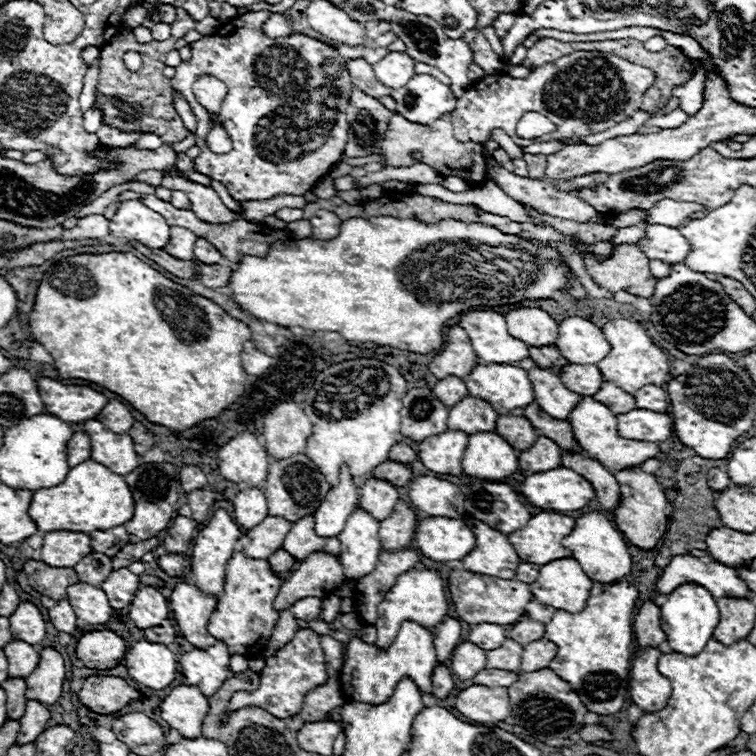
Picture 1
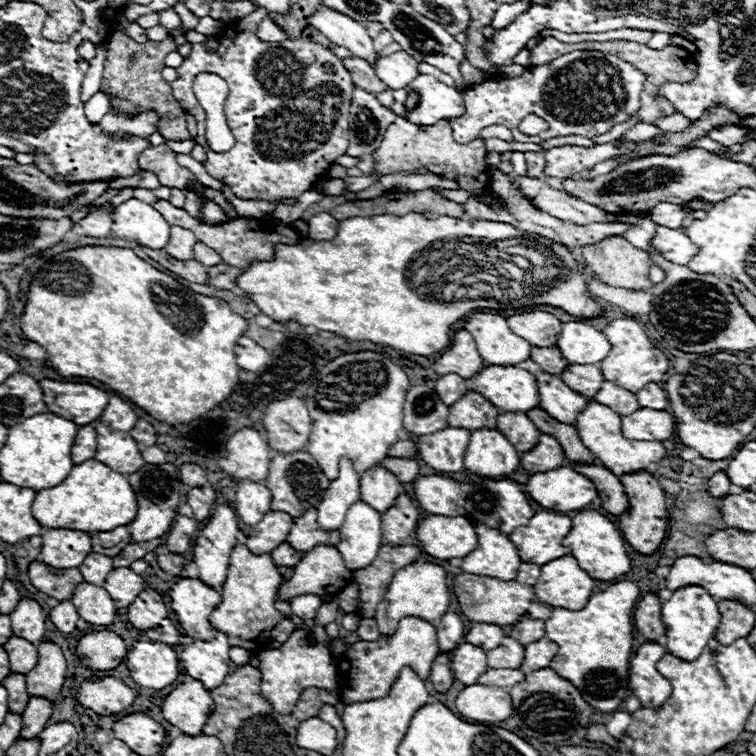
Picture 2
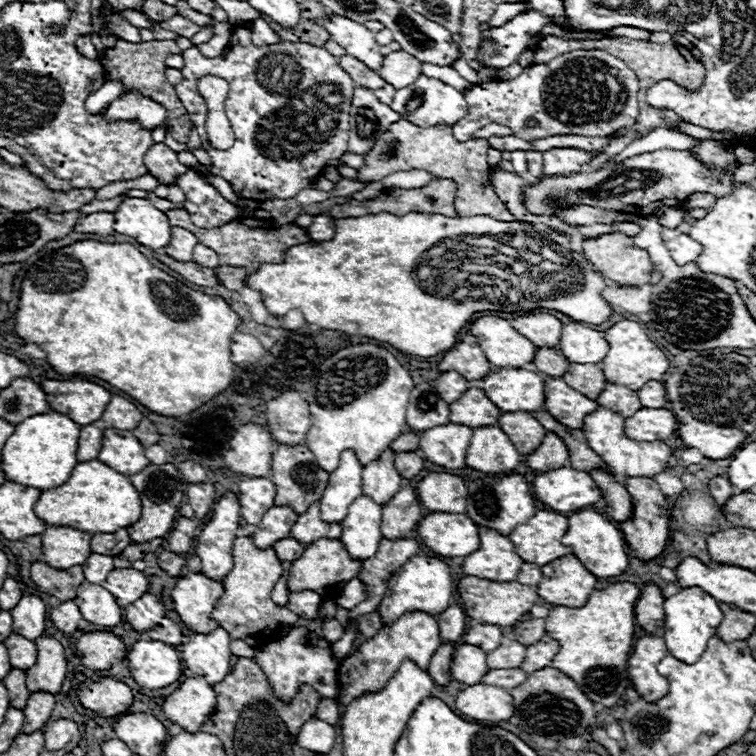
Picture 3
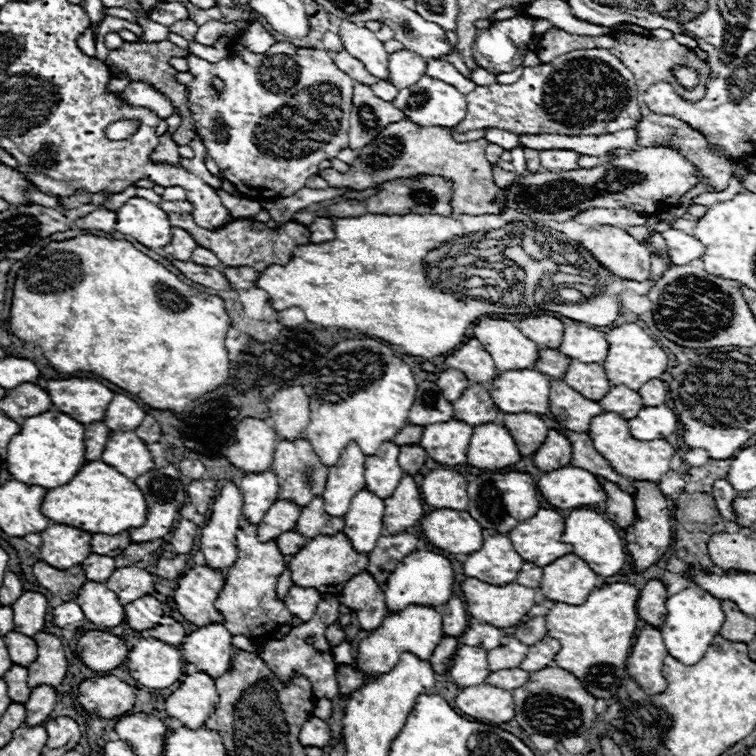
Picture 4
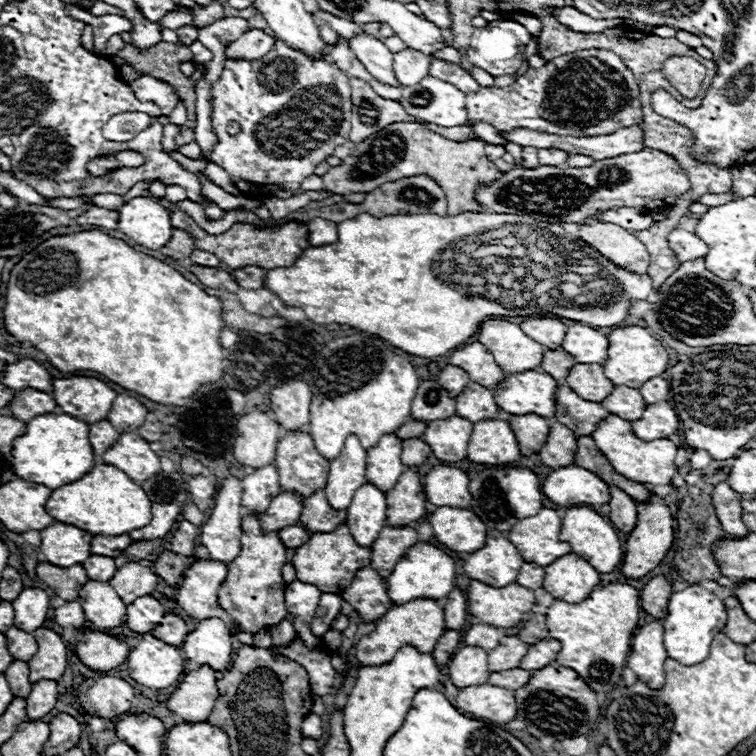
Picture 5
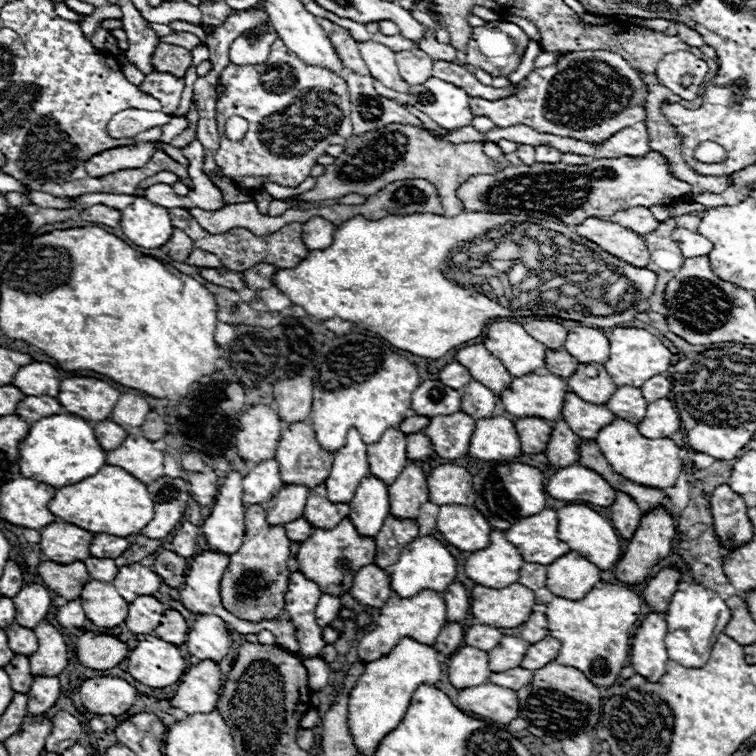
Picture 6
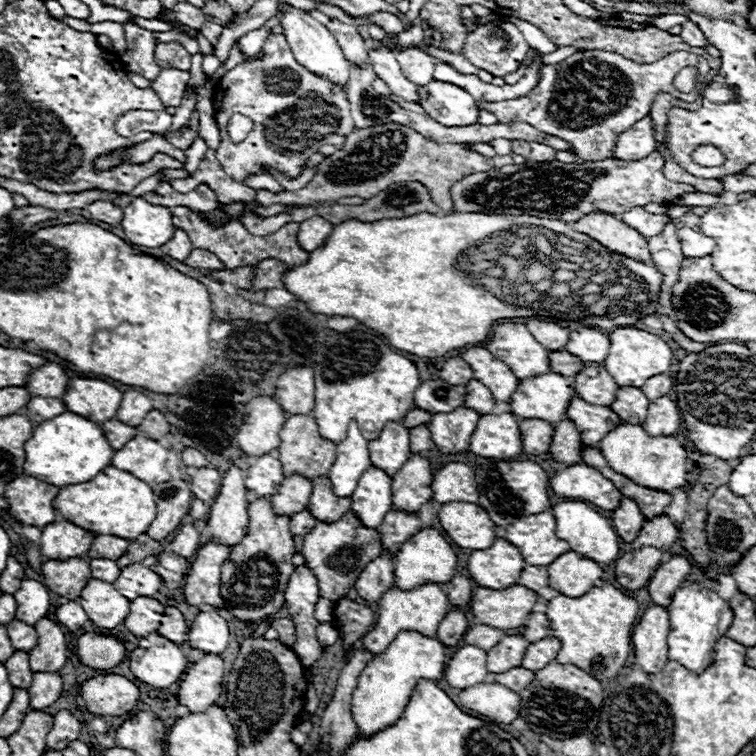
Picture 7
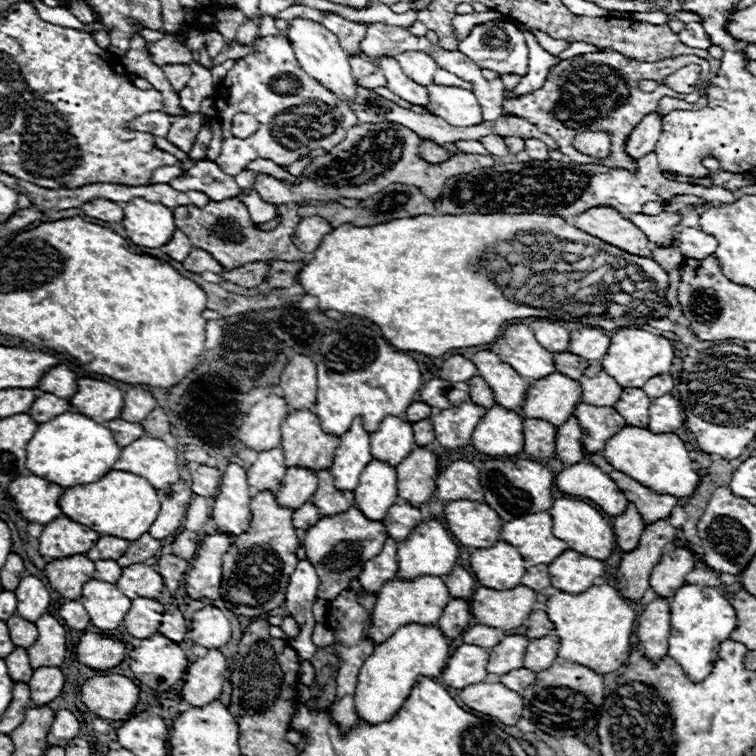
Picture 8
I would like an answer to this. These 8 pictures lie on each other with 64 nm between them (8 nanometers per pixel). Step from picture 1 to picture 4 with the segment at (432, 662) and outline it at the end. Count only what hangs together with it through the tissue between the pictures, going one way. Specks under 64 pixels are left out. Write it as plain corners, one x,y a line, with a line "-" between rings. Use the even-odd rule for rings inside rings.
410,604
404,610
386,616
382,620
382,624
376,628
376,632
372,632
368,638
360,640
360,644
358,644
356,664
360,666
360,671
356,671
352,666
346,664
336,666
340,692
350,694
350,692
354,692
356,688
360,688
362,684
365,684
370,677
378,676
380,672
388,672
388,668
392,668
396,664
396,660
400,658
402,652
412,652
412,654
420,656
422,660
428,660
432,656
434,648
438,646
438,642
442,640
442,636
444,636
442,616
432,606

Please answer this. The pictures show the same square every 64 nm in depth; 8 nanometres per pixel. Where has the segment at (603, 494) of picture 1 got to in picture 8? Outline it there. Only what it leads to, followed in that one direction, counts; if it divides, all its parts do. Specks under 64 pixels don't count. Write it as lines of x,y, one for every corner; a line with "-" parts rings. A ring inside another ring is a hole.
628,504
626,512
612,520
612,528
616,536
616,546
620,548
620,552
632,552
638,548
640,536
644,532
644,522
634,504

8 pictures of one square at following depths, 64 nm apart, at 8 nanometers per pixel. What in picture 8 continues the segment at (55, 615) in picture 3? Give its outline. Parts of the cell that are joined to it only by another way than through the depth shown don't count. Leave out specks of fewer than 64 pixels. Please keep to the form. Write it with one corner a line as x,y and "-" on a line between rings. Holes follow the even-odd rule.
70,600
62,604
60,608
60,618
72,628
72,630
84,630
90,624
90,616
86,608
78,600

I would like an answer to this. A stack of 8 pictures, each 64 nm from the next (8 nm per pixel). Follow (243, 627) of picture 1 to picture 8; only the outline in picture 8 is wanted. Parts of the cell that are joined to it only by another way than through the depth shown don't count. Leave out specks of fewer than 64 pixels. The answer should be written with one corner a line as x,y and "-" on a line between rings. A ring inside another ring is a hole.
264,490
252,498
252,524
246,536
238,540
224,554
222,564
222,600
236,616
256,618
280,606
286,600
286,588
296,568
296,548
300,546
296,528
292,524
292,508
276,502
274,492

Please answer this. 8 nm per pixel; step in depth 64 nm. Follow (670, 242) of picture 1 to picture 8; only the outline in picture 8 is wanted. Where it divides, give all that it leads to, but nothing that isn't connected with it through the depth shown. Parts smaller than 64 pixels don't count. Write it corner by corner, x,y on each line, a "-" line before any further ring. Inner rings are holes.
682,228
678,242
684,258
694,258
694,260
704,260
718,248
718,240
714,236
696,228

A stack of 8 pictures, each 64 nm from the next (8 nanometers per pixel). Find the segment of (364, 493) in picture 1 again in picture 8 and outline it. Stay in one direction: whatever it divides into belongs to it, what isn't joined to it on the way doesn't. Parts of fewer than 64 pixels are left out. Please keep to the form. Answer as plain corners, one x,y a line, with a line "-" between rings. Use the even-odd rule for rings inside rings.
386,416
378,430
372,432
372,456
388,460
388,464
400,464
414,450
412,424
398,416

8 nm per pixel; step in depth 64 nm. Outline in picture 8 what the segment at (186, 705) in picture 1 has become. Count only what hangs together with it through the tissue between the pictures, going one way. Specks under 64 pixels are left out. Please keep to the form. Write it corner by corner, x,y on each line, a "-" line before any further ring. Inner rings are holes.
210,648
206,656
196,658
186,672
182,698
196,708
218,700
226,680
226,658
218,648

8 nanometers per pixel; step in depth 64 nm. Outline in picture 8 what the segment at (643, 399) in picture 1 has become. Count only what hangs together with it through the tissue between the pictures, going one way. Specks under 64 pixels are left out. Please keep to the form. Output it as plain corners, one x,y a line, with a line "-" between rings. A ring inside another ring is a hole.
670,374
652,376
652,380
648,380
644,384
644,392
648,398
660,398
660,396
668,394
672,388
674,388
674,378

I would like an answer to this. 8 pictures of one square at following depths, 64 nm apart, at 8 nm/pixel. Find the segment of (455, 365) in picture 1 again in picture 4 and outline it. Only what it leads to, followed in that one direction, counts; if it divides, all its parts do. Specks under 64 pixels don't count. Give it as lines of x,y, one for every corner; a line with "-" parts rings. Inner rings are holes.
470,338
458,350
452,350
446,356
444,366
464,372
468,380
474,384
488,384
498,374
492,356
484,350
484,346
476,338

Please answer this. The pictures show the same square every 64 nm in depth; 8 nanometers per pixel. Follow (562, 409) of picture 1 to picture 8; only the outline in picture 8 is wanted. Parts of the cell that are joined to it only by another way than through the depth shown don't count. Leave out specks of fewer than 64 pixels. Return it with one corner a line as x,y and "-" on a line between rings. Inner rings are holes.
578,404
574,410
574,416
580,420
582,426
582,444
586,454
600,454
616,432
620,432
628,422
608,406
590,406
590,404

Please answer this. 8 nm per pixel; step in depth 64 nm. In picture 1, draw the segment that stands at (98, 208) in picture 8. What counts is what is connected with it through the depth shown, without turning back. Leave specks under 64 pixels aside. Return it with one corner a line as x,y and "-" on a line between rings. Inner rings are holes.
92,214
92,216
84,216
78,220
78,224
74,228
70,228
70,236
72,238
90,238
90,240
104,240
108,238
110,230
108,230
110,220
104,218
102,214

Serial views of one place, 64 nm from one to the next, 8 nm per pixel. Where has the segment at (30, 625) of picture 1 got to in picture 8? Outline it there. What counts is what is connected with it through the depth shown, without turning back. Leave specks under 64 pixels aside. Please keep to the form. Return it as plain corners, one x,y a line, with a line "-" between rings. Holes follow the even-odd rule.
26,574
24,580
20,580
18,588
14,590
18,598
18,616
24,616
24,620
38,620
50,606
50,594
44,582
32,574

